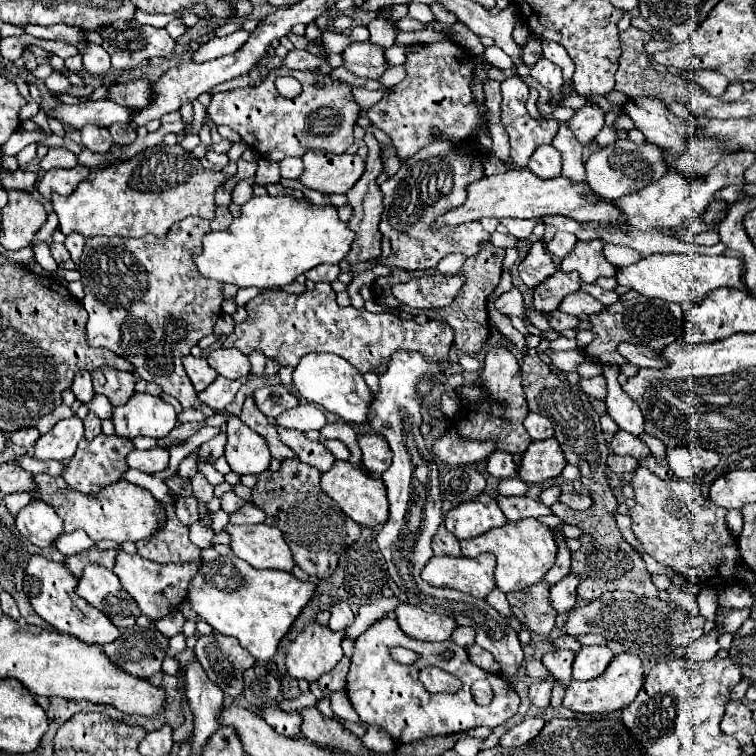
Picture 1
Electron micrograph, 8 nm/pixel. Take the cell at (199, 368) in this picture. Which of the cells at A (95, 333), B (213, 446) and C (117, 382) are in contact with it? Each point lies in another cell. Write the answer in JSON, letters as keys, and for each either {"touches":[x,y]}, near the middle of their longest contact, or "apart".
{"A":{"touches":[186,373]},"B":"apart","C":"apart"}

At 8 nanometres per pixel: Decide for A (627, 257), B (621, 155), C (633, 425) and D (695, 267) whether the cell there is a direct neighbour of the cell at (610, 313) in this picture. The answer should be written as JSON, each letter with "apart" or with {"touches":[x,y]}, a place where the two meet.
{"A":"apart","B":"apart","C":{"touches":[612,364]},"D":{"touches":[658,298]}}

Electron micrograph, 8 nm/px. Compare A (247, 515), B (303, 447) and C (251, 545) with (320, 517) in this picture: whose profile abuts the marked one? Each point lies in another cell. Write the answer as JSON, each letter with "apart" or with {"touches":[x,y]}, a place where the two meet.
{"A":{"touches":[261,508]},"B":{"touches":[308,464]},"C":{"touches":[283,538]}}

